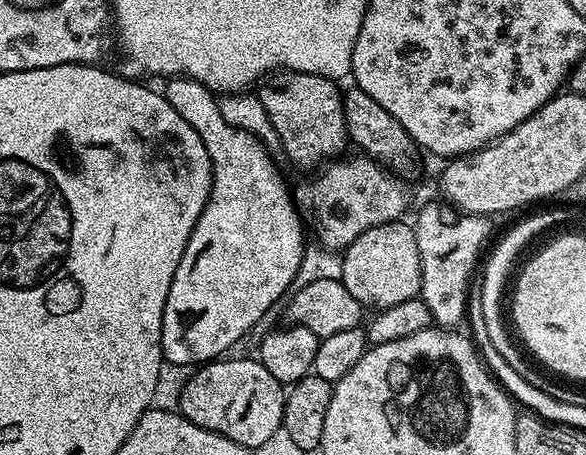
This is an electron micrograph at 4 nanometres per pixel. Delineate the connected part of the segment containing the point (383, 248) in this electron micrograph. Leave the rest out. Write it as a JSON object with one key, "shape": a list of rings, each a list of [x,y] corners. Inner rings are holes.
{"shape":[[[396,219],[369,227],[353,243],[342,250],[343,274],[341,280],[349,295],[357,299],[371,311],[385,307],[394,307],[397,303],[405,303],[405,299],[419,296],[421,287],[421,255],[417,251],[417,239],[414,228],[410,224],[402,225],[402,220]]]}

